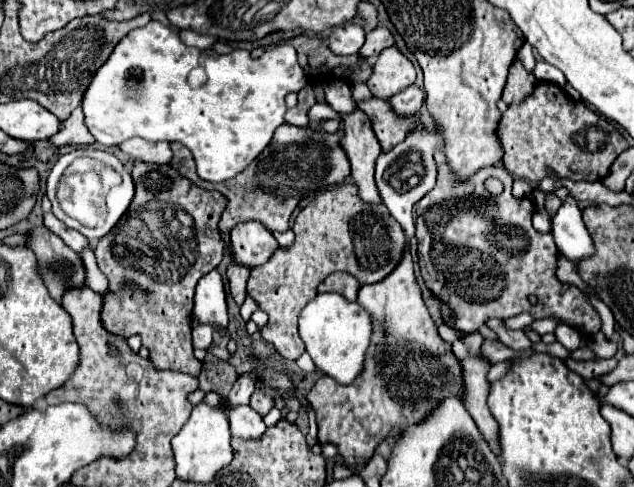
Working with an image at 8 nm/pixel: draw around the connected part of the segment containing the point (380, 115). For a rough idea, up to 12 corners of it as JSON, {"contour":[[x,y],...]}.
{"contour":[[383,99],[361,101],[383,151],[391,151],[417,123],[391,113]]}

